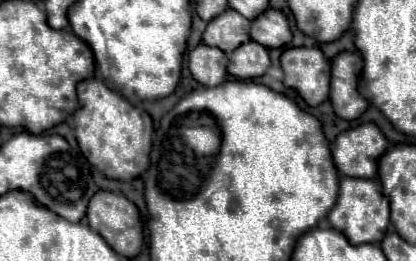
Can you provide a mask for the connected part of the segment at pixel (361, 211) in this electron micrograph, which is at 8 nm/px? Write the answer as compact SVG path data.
M344 176L340 180L338 202L330 210L328 220L330 220L334 230L342 232L348 238L350 244L364 244L364 242L378 244L384 238L384 234L388 230L388 222L390 222L390 206L388 206L388 200L382 194L380 182Z

